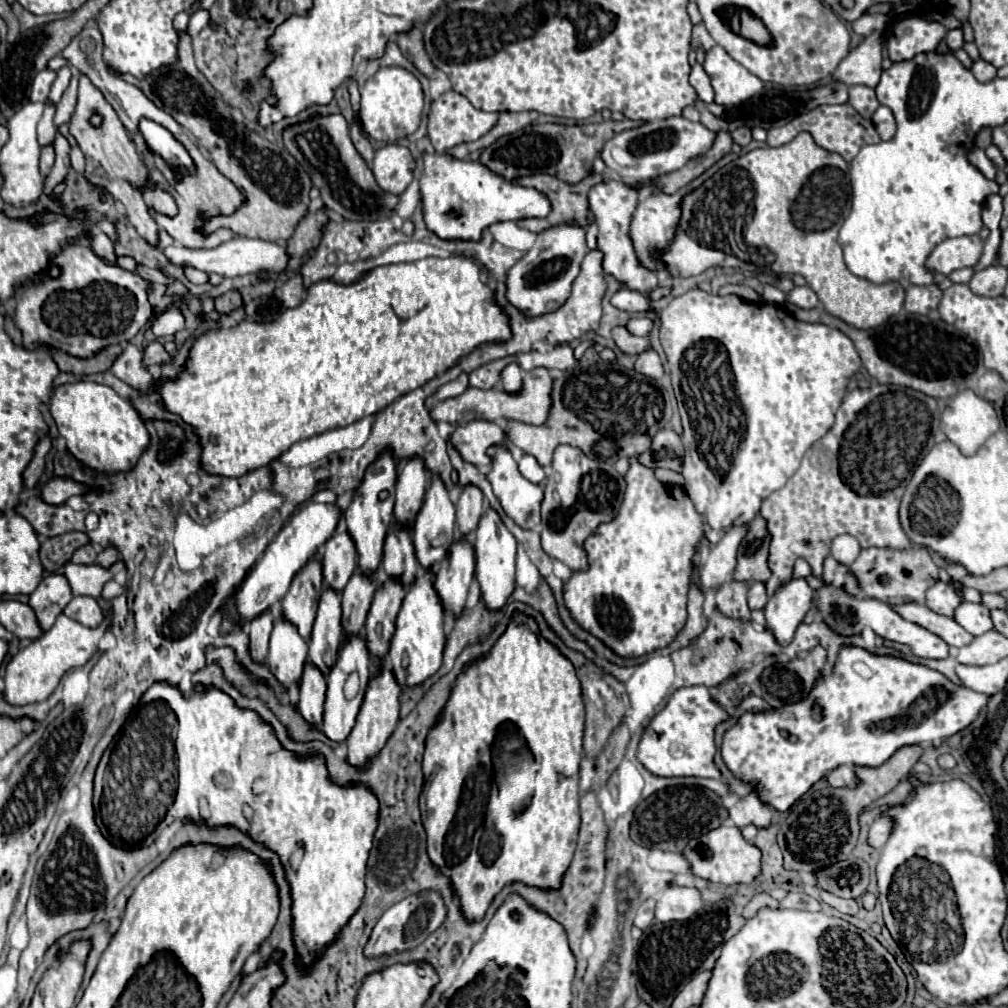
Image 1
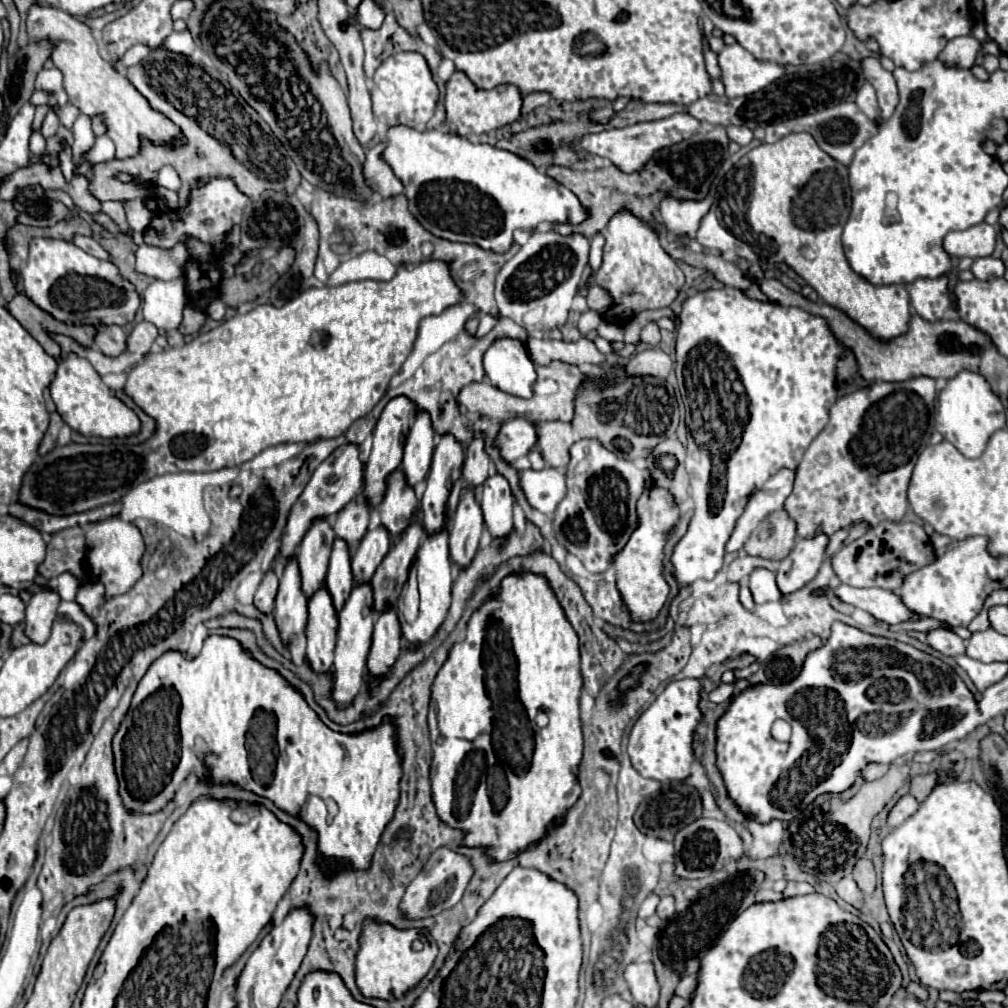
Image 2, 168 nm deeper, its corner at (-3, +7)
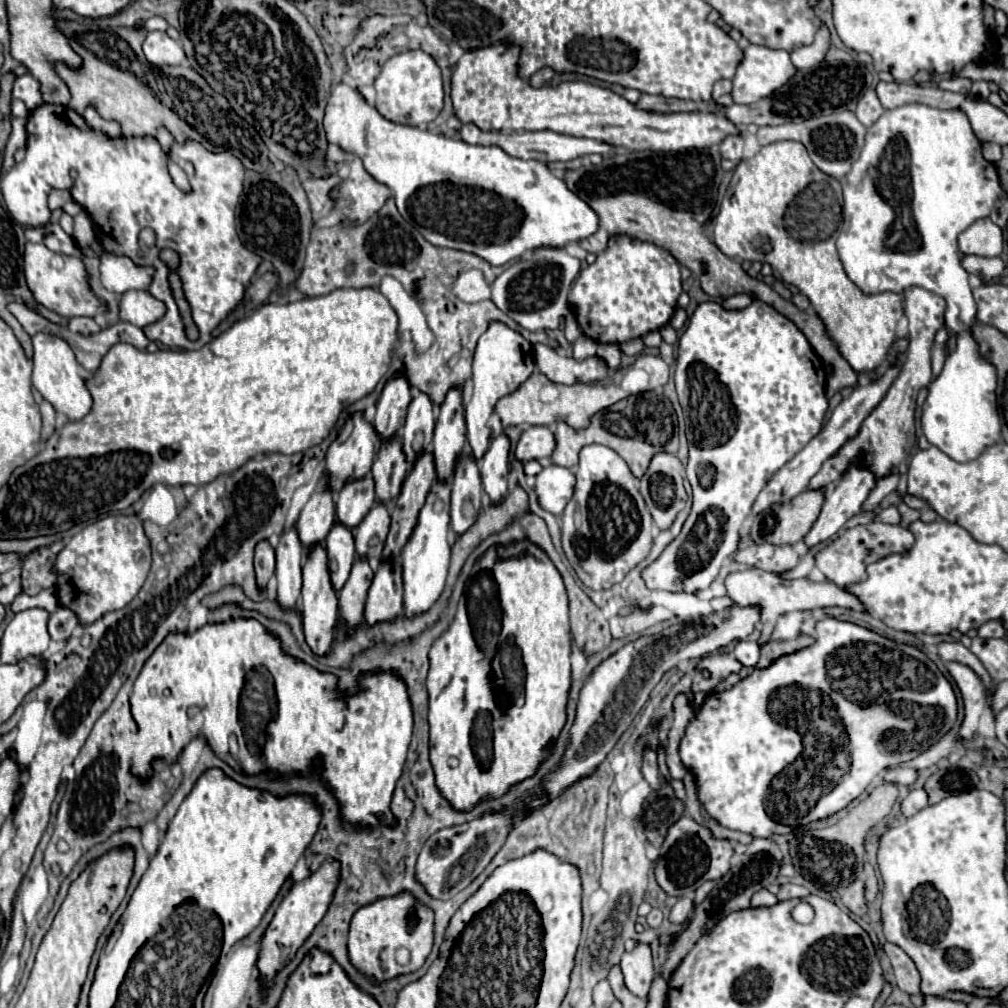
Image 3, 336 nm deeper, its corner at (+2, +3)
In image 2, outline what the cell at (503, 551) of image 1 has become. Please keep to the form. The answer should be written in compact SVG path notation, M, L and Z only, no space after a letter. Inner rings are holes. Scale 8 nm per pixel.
M494 472L486 478L486 482L478 490L478 500L484 512L484 522L490 528L494 538L508 536L512 532L512 490L508 486L508 480Z

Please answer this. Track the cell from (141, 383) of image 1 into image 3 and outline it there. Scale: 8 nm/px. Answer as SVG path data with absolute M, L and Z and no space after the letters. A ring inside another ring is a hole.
M71 318L69 330L75 334L81 334L81 336L91 336L91 334L101 332L101 328L97 326L97 322L93 318Z

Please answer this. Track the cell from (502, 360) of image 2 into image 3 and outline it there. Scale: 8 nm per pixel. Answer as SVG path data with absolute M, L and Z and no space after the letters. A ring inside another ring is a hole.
M493 322L489 330L479 338L475 358L473 358L473 398L465 410L467 420L467 442L475 460L481 460L489 448L491 432L485 426L493 414L493 406L499 398L517 390L533 372L533 346L519 332L507 328L501 322Z

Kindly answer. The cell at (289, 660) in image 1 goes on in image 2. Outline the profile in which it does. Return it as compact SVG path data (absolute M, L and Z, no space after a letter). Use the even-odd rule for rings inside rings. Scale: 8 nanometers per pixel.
M296 558L286 560L284 574L280 578L280 588L276 596L274 620L278 624L282 640L288 644L290 636L300 634L308 624L308 598L302 590L302 578Z

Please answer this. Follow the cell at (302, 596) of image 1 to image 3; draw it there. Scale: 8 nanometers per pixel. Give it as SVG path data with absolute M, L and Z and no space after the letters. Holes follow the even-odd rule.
M323 476L313 496L301 510L301 516L295 526L305 550L309 552L313 546L323 544L333 524L335 524L335 506L333 506L331 492L327 490L327 478Z

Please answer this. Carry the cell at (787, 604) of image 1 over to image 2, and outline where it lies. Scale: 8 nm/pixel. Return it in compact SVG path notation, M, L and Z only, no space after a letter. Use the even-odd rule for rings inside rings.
M818 532L814 538L802 538L796 542L792 552L782 562L778 562L780 566L778 566L776 580L784 596L802 588L816 576L824 560L828 540L830 536L822 532Z

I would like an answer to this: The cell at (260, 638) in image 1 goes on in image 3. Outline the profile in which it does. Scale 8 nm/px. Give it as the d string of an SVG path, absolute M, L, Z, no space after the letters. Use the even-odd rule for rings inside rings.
M259 542L255 550L255 574L257 574L257 588L263 590L269 578L275 574L275 550L269 542Z

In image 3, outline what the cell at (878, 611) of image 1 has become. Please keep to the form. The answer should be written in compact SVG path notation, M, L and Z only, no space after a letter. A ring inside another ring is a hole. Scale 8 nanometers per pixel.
M941 642L941 644L937 646L937 650L939 650L939 656L941 656L945 662L955 660L955 662L961 662L961 664L967 664L969 668L973 668L973 670L983 678L989 694L993 692L993 680L989 678L989 674L985 674L985 668L983 668L981 662L977 660L977 656L971 654L961 642Z

